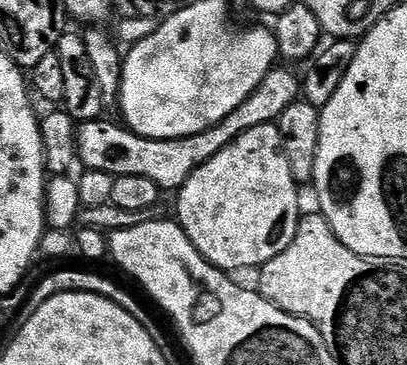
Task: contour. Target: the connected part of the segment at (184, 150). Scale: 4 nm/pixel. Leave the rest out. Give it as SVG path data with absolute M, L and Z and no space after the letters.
M277 67L269 71L265 80L259 85L259 89L255 89L255 93L251 93L251 97L247 97L247 101L243 101L243 105L239 105L235 113L227 113L223 121L191 137L148 139L142 135L136 135L120 122L112 123L109 117L82 123L77 128L77 158L80 166L86 171L102 171L111 173L115 177L118 175L147 177L155 181L155 185L161 188L162 192L176 192L187 181L187 177L191 177L191 173L199 169L199 165L211 161L215 153L227 149L227 145L243 137L247 129L255 129L255 125L276 123L283 110L297 101L301 93L300 78L298 76L296 78L290 72L292 71L290 68L282 68Z

